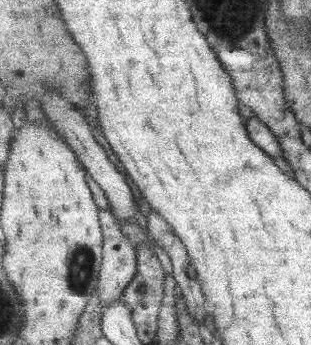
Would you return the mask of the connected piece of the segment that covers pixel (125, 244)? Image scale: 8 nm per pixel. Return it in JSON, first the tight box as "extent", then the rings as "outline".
{"extent":[96,209,138,308],"outline":[[[101,209],[99,218],[103,233],[103,266],[96,292],[99,293],[101,307],[106,308],[110,307],[115,299],[123,296],[124,290],[134,279],[138,269],[138,258],[134,244],[122,231],[117,217],[110,210]]]}

